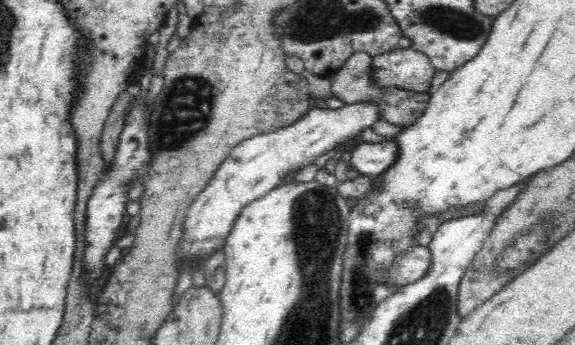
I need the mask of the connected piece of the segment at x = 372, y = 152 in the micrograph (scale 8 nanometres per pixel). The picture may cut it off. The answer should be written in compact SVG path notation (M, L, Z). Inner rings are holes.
M392 140L379 142L364 142L353 150L348 168L351 175L361 177L375 177L387 170L395 155L395 143Z

